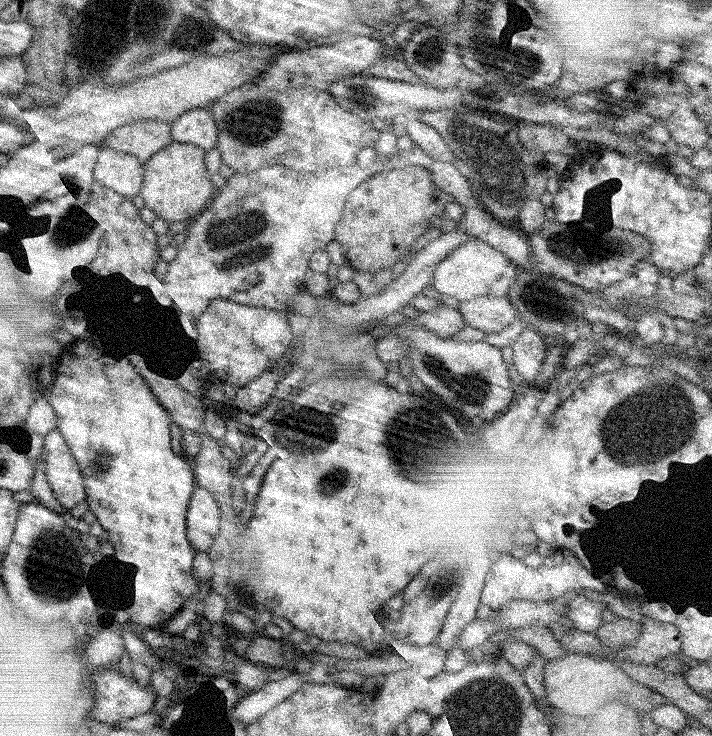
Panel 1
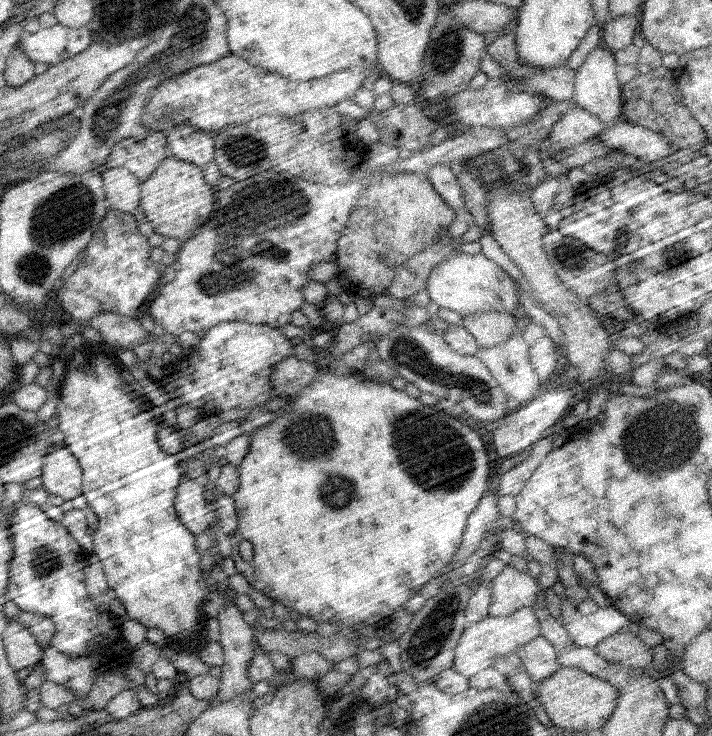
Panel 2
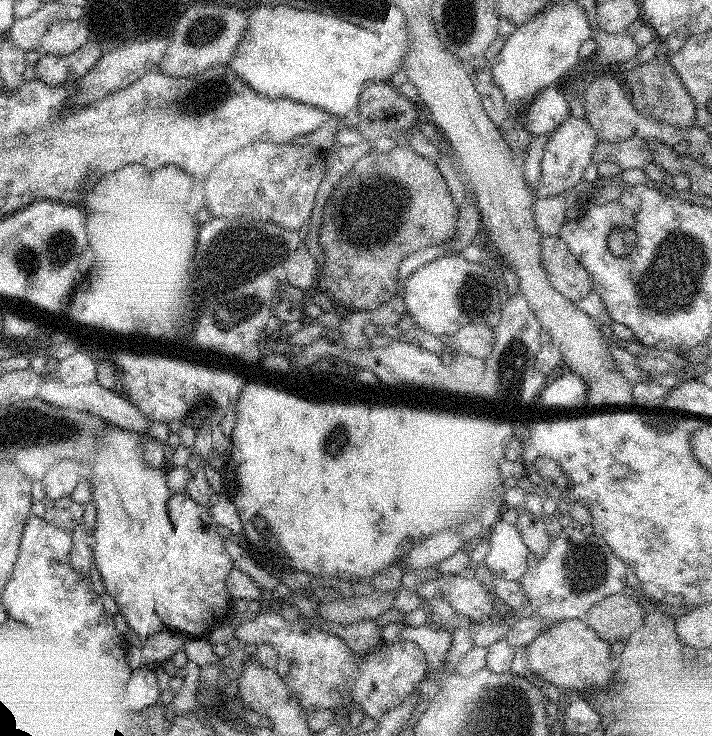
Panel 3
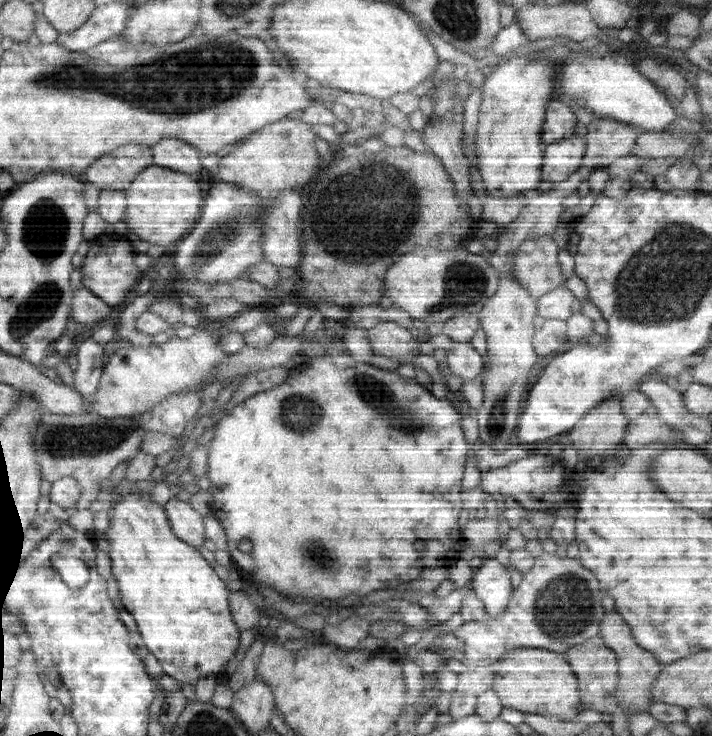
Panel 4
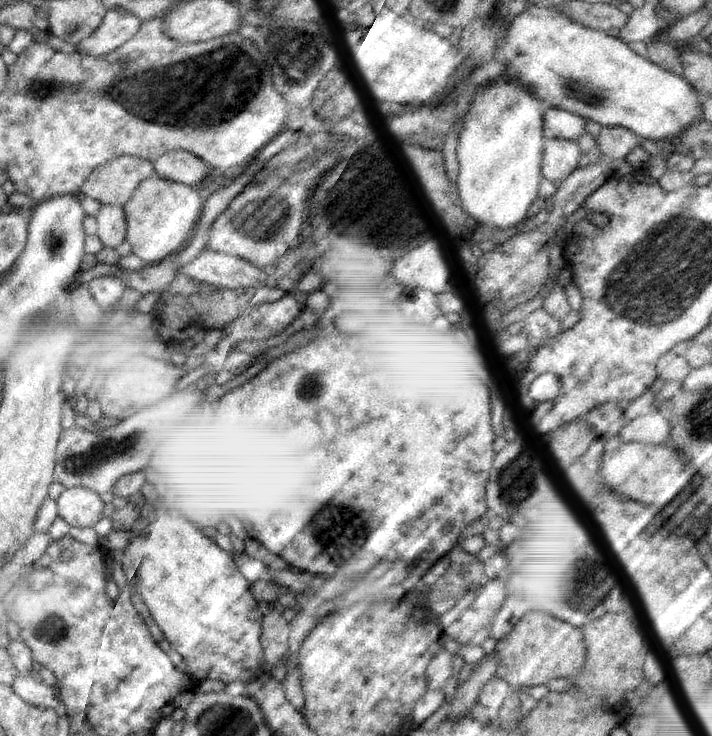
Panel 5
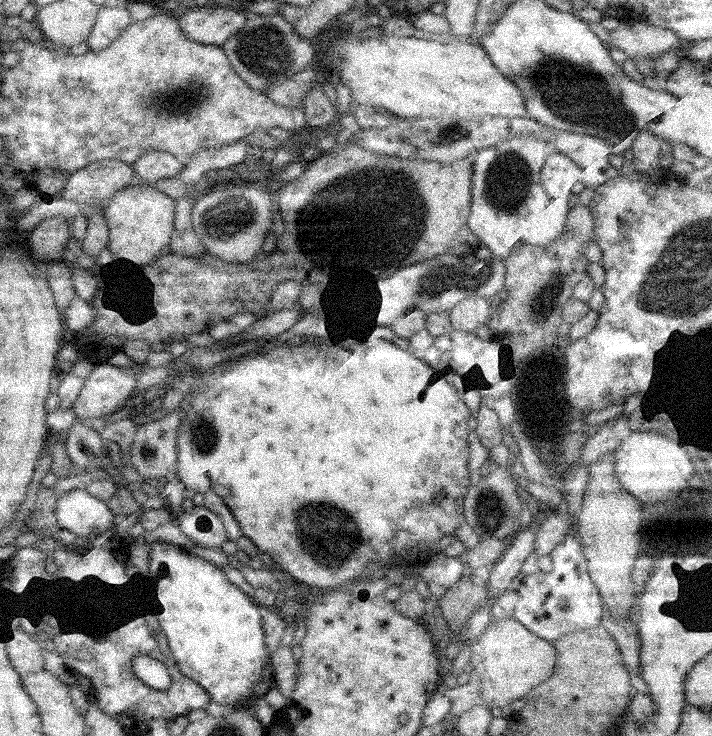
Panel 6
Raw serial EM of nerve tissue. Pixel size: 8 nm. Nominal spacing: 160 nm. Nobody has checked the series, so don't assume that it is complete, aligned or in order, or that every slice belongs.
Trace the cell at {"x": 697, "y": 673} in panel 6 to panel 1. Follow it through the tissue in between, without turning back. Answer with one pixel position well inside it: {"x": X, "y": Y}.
{"x": 704, "y": 626}

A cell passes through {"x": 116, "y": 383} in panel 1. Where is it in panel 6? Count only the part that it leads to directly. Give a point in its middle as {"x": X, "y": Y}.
{"x": 215, "y": 632}

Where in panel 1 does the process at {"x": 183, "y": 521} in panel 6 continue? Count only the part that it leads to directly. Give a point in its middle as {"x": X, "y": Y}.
{"x": 202, "y": 522}

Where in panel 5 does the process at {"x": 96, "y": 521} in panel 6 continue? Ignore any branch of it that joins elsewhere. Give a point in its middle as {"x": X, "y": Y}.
{"x": 79, "y": 508}

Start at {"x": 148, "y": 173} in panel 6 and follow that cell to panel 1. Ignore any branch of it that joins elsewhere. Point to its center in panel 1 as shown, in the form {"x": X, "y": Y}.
{"x": 197, "y": 127}

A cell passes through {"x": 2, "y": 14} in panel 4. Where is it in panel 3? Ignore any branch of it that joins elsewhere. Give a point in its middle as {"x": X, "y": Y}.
{"x": 10, "y": 61}

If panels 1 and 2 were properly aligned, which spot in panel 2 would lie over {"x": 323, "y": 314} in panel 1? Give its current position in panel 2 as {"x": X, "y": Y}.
{"x": 333, "y": 328}

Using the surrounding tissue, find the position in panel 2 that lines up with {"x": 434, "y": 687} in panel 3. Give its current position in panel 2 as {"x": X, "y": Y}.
{"x": 426, "y": 715}

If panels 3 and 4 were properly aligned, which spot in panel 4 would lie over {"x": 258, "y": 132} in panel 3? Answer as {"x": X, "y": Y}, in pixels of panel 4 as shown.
{"x": 266, "y": 104}

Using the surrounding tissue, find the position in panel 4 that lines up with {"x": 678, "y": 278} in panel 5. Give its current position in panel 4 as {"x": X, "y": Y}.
{"x": 682, "y": 287}

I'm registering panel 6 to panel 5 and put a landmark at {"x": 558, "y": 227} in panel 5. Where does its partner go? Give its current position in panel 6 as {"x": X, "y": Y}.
{"x": 580, "y": 224}

